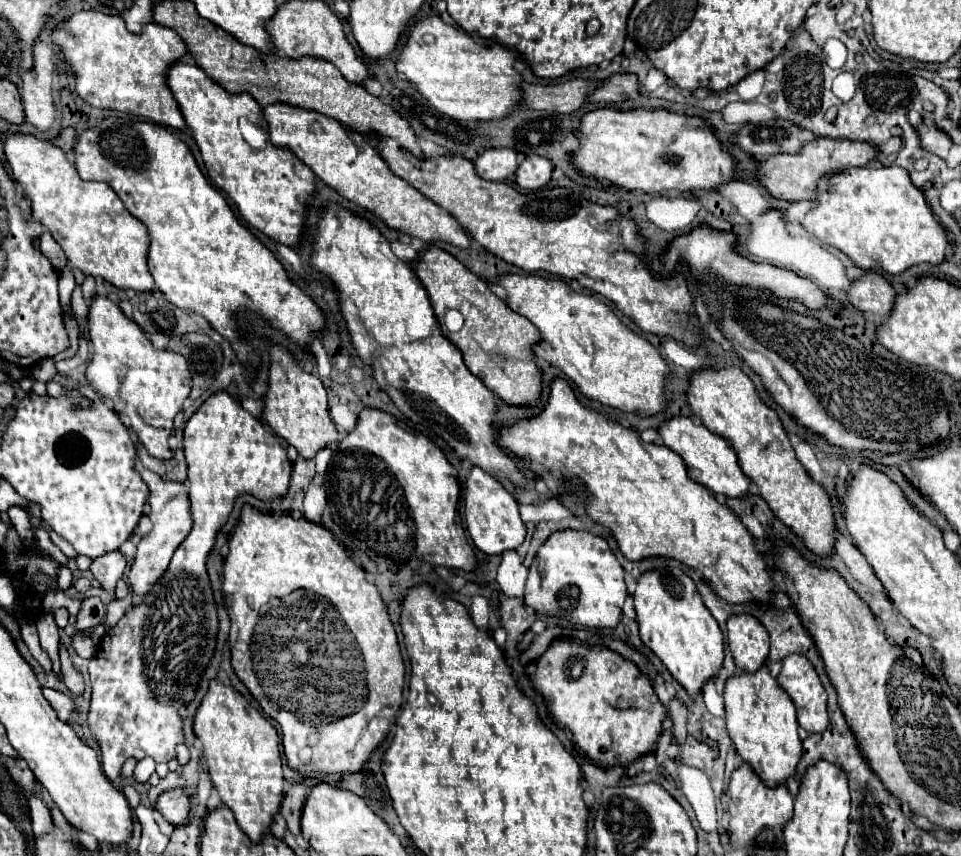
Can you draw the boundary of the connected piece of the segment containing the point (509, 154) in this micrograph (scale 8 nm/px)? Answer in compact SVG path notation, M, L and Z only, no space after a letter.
M493 148L493 150L485 150L473 164L479 178L505 182L515 174L517 154L515 150L507 150L507 148Z

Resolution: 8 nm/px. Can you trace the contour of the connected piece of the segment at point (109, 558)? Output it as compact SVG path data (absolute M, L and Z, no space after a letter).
M111 552L111 554L103 554L103 558L95 558L91 564L91 572L101 582L101 586L107 588L109 596L113 596L115 584L123 576L125 566L127 562L121 556L121 552Z

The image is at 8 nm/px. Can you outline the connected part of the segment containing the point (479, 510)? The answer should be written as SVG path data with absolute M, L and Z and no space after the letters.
M473 468L467 478L465 496L465 522L473 544L485 554L503 554L507 550L517 550L527 534L527 528L519 516L519 504L505 490L505 486L481 468Z

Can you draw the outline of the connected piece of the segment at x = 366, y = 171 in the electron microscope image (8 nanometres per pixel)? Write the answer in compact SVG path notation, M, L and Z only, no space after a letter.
M271 104L263 108L263 116L269 124L269 138L277 148L293 152L327 186L337 190L343 198L369 210L391 230L417 236L427 244L441 240L461 250L471 248L467 230L447 210L439 208L429 198L423 198L423 194L419 194L419 190L415 190L409 182L395 176L379 152L361 134L343 130L339 122L329 120L323 114L287 104Z

